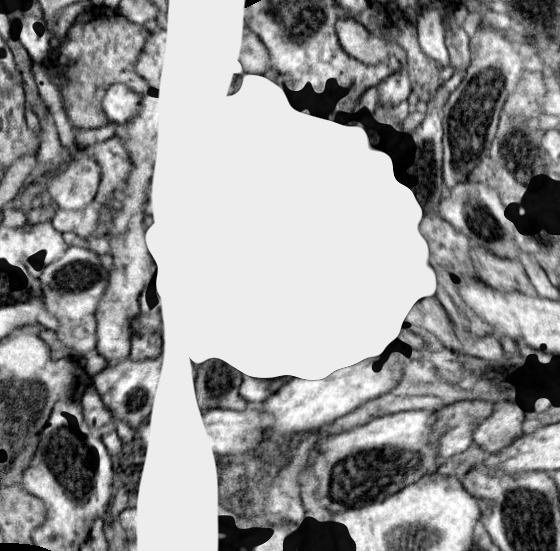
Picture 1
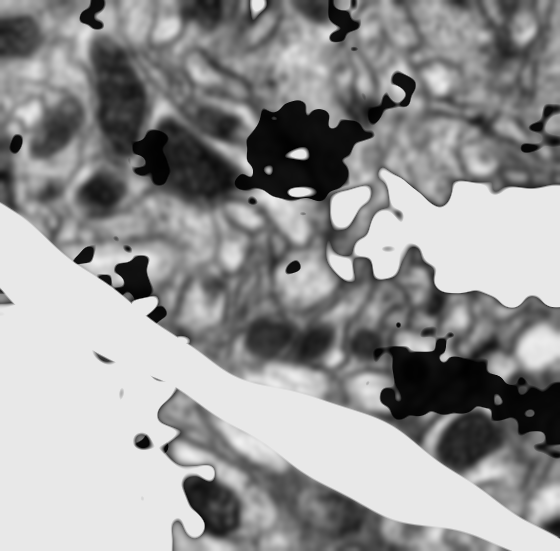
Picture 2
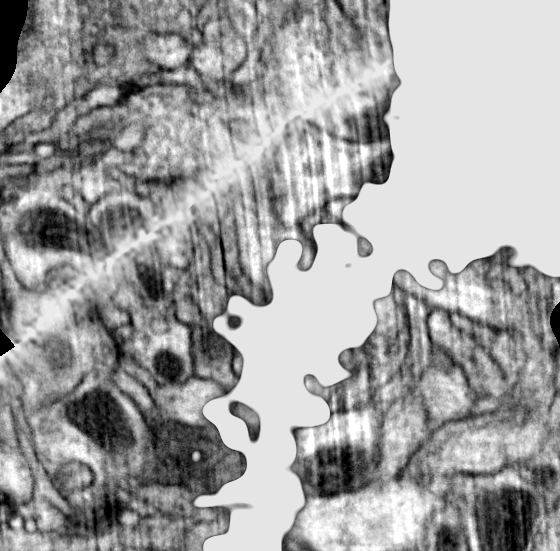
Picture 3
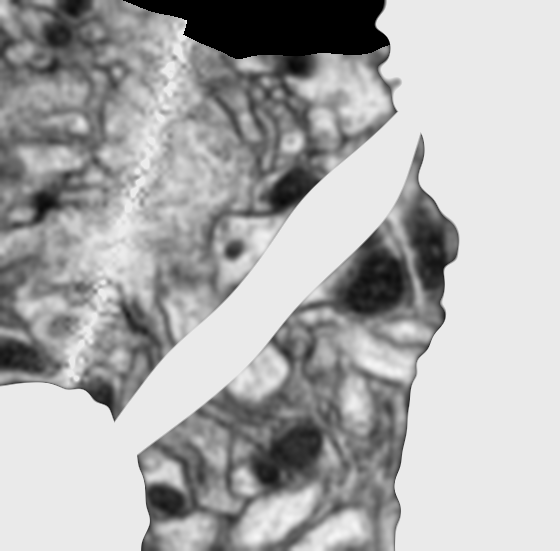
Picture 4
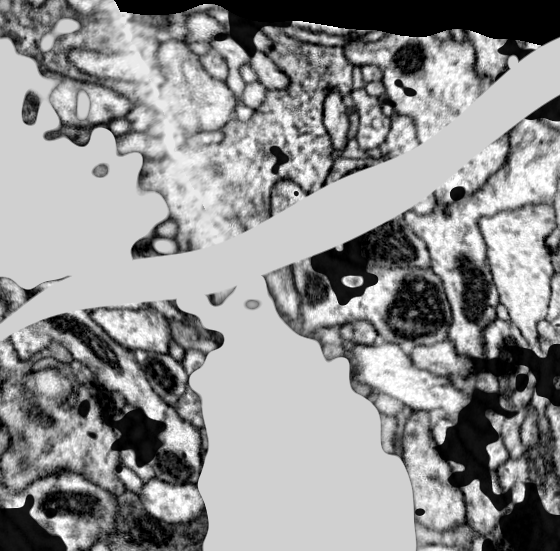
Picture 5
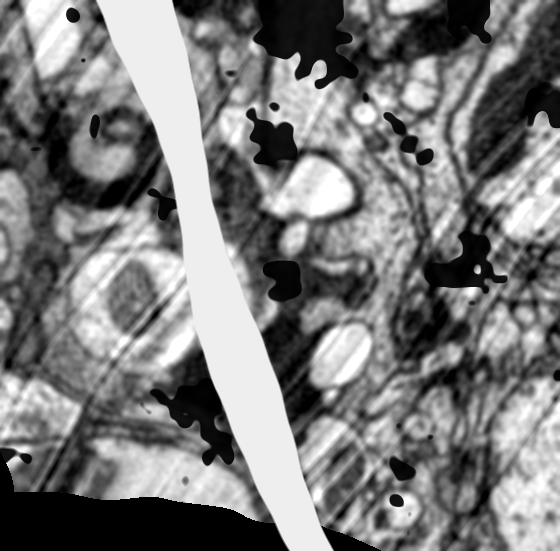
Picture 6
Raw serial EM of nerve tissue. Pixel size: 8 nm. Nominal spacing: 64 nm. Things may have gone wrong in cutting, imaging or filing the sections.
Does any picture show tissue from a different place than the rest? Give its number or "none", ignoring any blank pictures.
6

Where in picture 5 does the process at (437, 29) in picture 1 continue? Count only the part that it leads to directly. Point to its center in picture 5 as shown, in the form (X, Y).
(397, 147)

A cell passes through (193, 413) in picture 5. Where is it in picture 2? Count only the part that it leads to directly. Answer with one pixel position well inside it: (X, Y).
(367, 349)

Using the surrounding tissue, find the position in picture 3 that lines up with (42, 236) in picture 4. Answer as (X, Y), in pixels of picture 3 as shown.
(121, 122)

